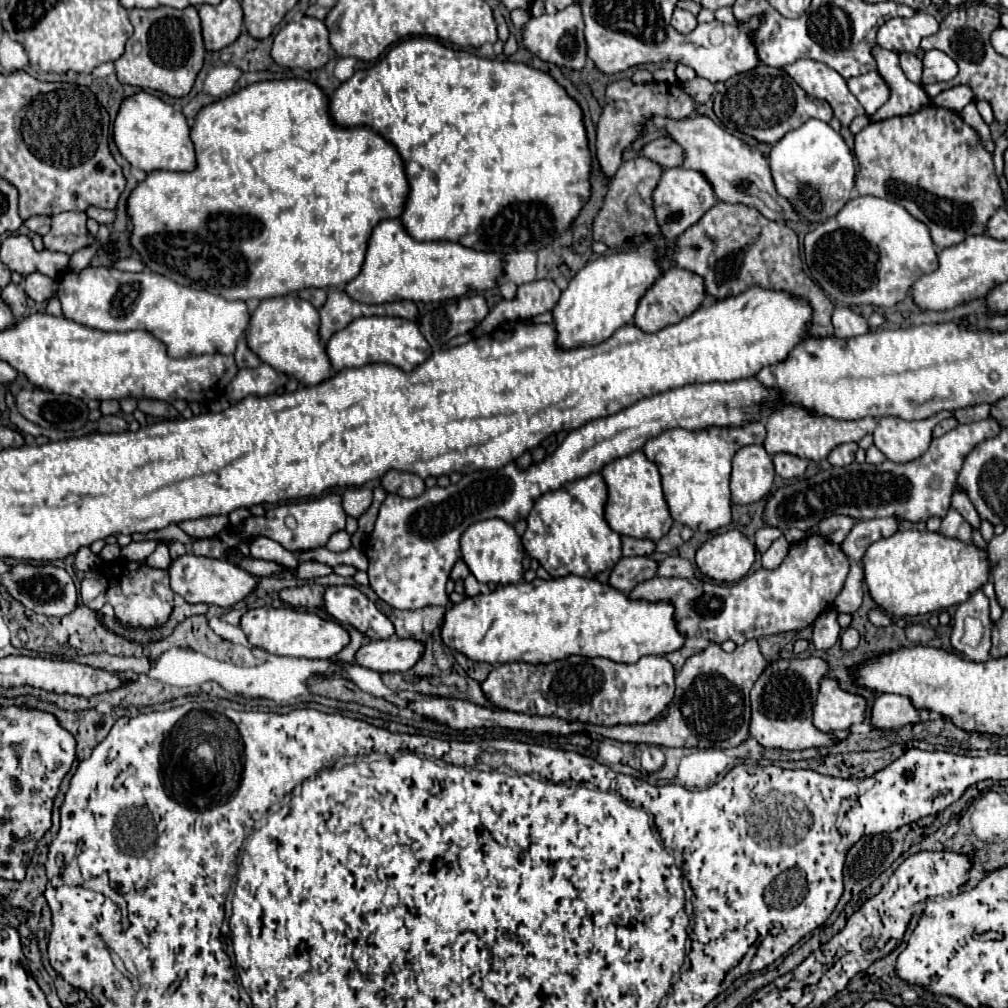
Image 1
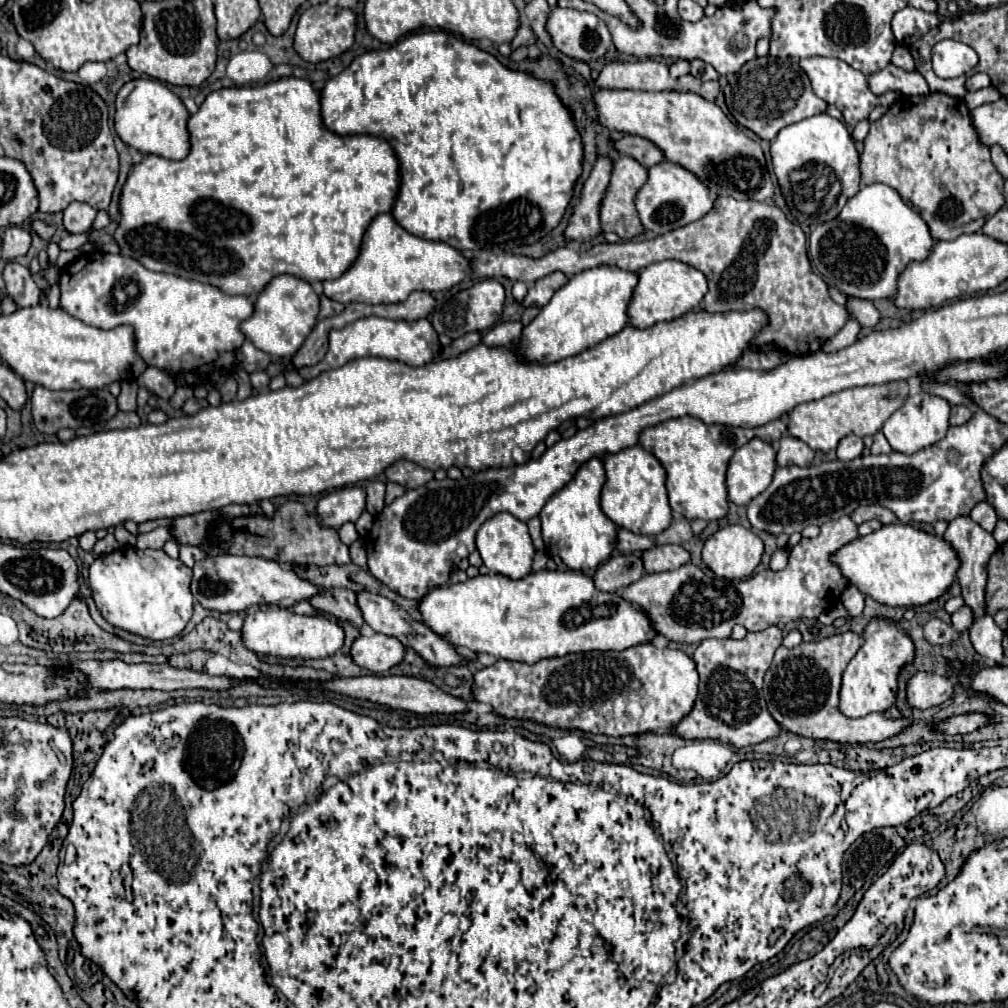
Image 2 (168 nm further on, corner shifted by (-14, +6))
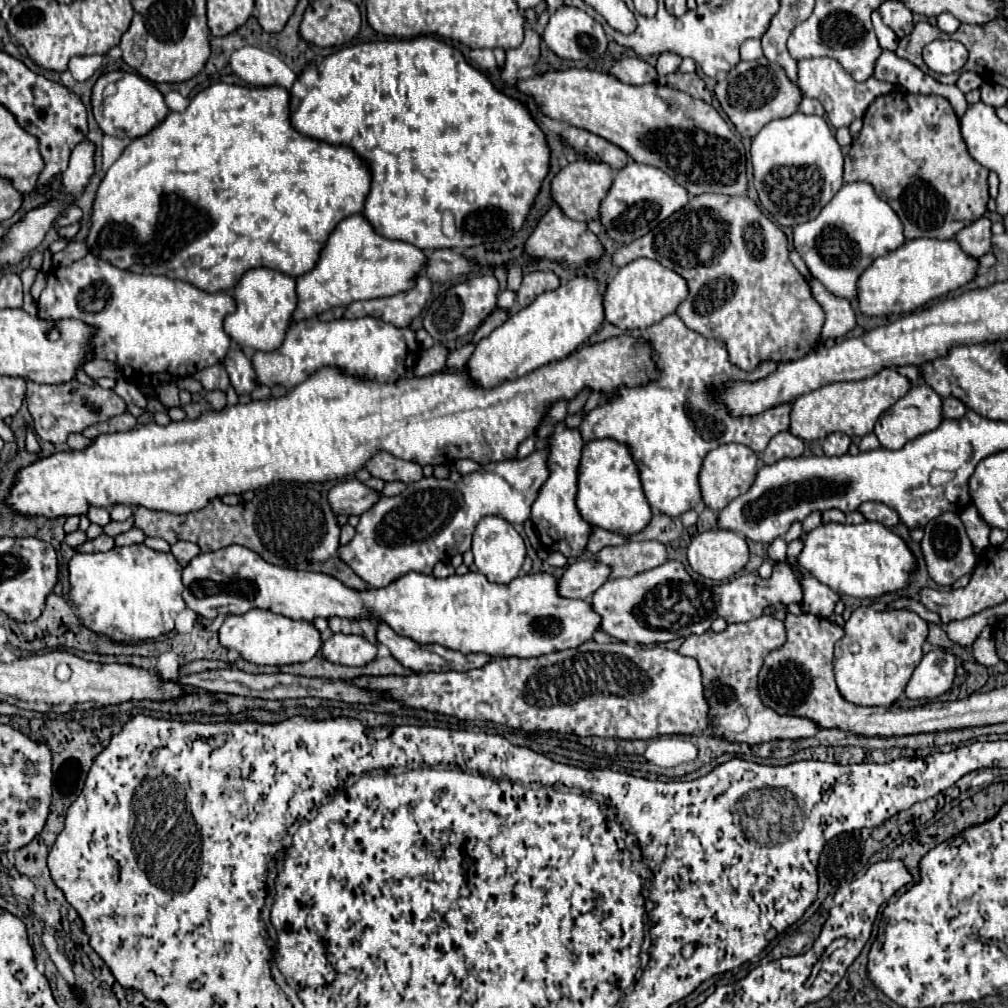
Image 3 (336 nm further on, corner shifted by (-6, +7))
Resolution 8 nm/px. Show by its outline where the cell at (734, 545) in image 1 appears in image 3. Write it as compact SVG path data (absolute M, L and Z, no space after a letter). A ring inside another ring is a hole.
M729 529L705 531L691 541L687 559L691 569L699 575L723 581L739 573L749 561L747 539Z

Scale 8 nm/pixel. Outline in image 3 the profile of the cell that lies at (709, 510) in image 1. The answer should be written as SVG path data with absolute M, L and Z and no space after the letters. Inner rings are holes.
M677 313L651 325L645 335L655 347L661 369L659 379L635 389L621 387L619 395L597 405L583 419L579 431L585 441L609 437L627 445L637 461L649 505L665 515L681 517L703 503L699 471L707 453L725 443L743 443L749 447L757 443L757 453L763 453L777 433L789 429L791 405L779 405L755 417L731 417L721 403L711 399L711 385L725 383L727 379L761 379L775 371L775 361L763 361L757 369L743 371L729 361L727 347L721 341L687 329ZM753 437L757 437L757 441L753 441Z

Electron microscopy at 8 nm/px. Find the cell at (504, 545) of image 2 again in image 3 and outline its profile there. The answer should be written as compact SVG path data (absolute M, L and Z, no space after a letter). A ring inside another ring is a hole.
M487 515L475 527L471 551L475 555L475 565L479 573L483 573L493 583L511 583L521 573L521 565L525 559L525 541L509 521L497 515Z

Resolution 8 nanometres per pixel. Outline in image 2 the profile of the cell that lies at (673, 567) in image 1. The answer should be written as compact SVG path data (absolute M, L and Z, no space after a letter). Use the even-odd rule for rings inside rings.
M675 544L653 546L643 552L641 560L643 560L643 568L647 574L665 572L665 570L675 570L675 568L687 564L689 552L683 546L675 546Z

